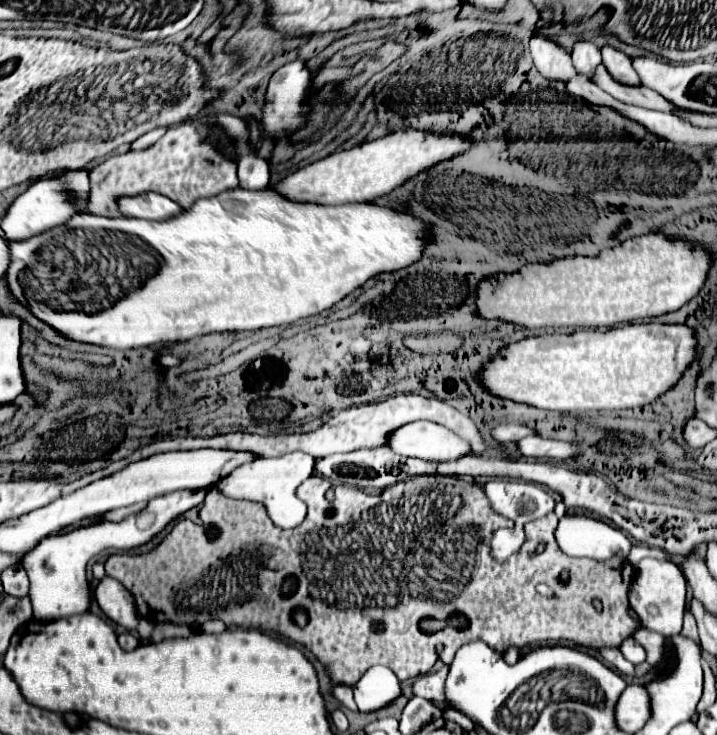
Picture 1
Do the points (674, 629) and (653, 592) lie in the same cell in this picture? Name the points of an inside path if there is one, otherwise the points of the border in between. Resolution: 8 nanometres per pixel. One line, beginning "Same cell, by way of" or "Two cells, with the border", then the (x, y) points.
Same cell, by way of (664, 611)

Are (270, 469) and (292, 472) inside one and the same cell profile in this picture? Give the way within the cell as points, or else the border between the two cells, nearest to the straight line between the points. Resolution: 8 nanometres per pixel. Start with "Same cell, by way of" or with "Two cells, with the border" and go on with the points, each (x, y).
Same cell, by way of (282, 468)

